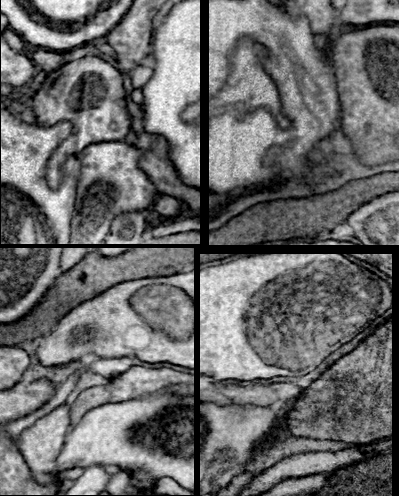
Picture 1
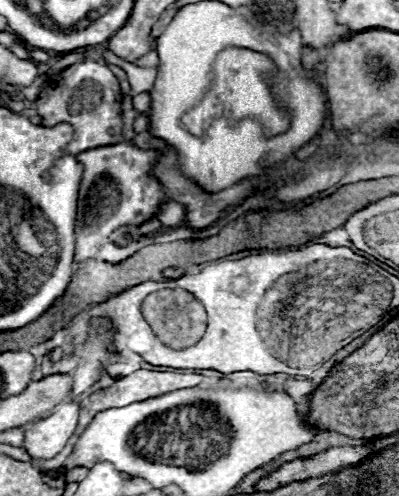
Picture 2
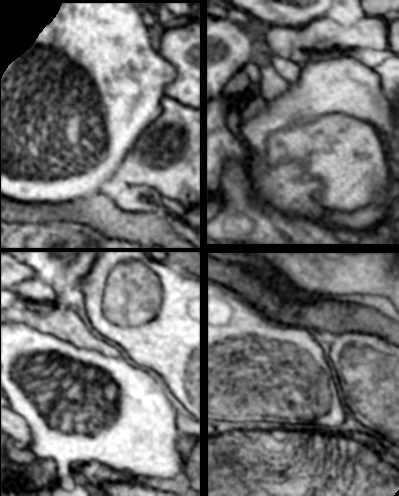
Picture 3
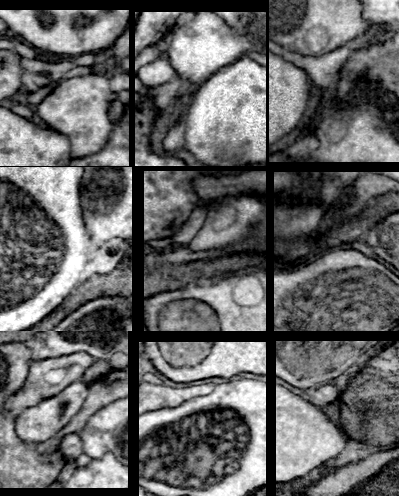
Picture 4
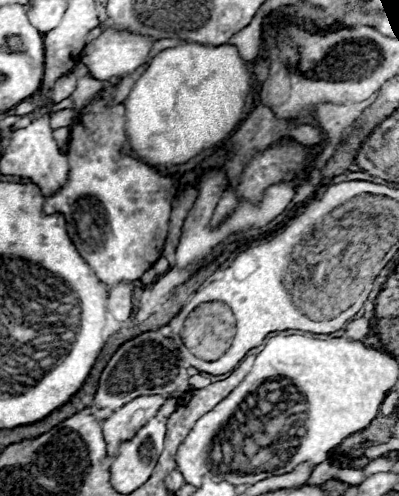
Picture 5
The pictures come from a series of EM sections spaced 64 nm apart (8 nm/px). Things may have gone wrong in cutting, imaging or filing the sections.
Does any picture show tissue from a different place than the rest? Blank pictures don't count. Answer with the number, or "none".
none

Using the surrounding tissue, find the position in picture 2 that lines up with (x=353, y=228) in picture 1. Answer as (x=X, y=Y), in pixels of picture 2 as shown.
(x=344, y=232)

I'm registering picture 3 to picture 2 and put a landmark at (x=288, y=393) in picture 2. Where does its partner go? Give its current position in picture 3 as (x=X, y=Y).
(x=173, y=419)

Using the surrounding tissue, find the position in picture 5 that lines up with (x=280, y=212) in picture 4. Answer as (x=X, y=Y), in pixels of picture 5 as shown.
(x=248, y=180)

